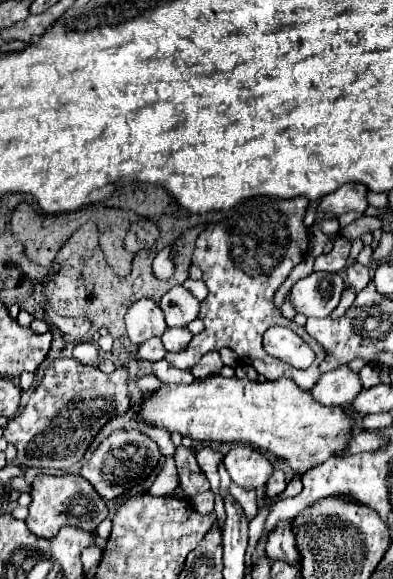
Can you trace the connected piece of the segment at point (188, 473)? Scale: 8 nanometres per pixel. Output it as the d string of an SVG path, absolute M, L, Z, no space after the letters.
M177 446L173 458L177 464L177 472L179 472L179 488L185 494L201 494L201 492L209 490L209 482L195 460L193 448Z

